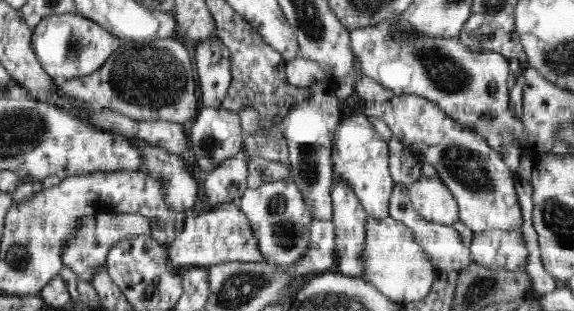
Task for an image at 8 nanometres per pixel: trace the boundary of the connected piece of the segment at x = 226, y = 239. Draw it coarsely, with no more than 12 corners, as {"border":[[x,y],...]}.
{"border":[[237,201],[181,219],[168,266],[269,262]]}

